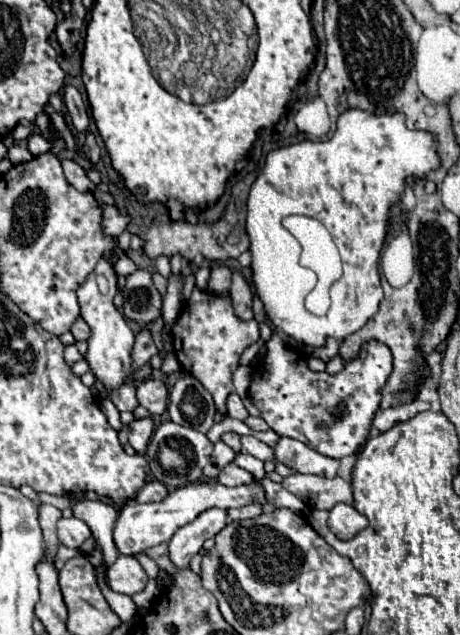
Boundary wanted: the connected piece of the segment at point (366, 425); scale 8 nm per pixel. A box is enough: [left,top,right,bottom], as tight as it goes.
[248,333,392,459]

